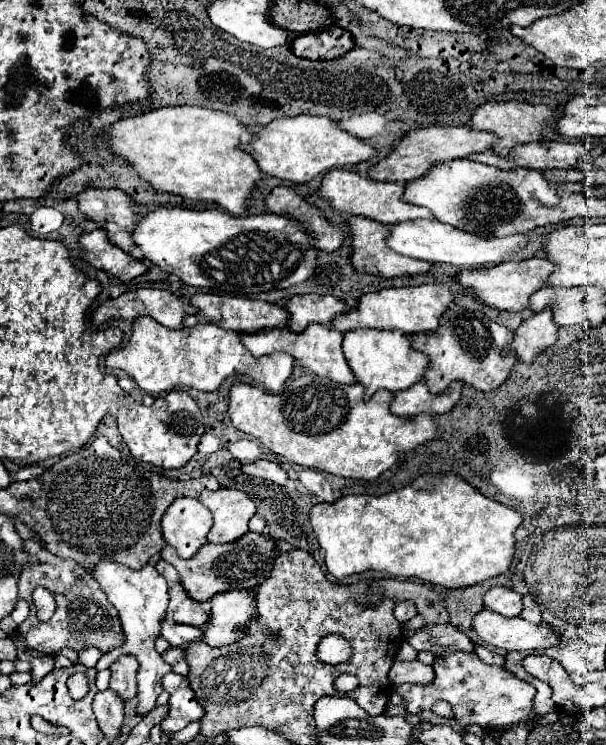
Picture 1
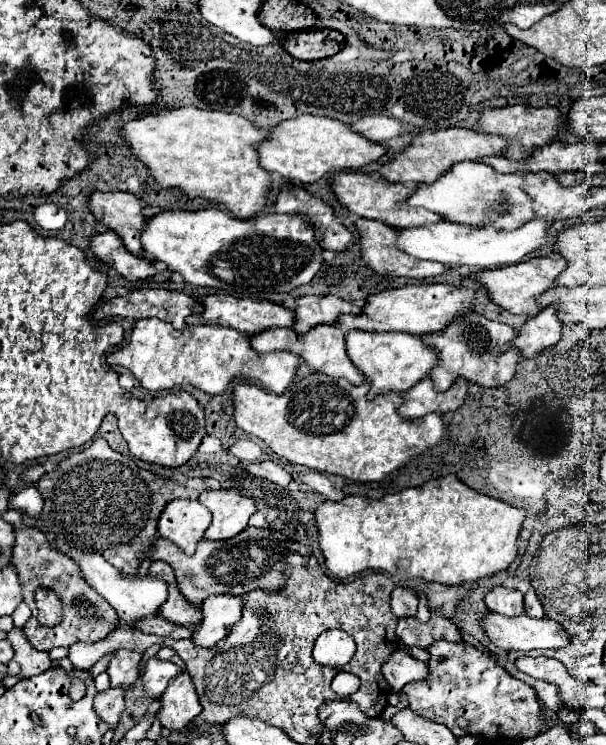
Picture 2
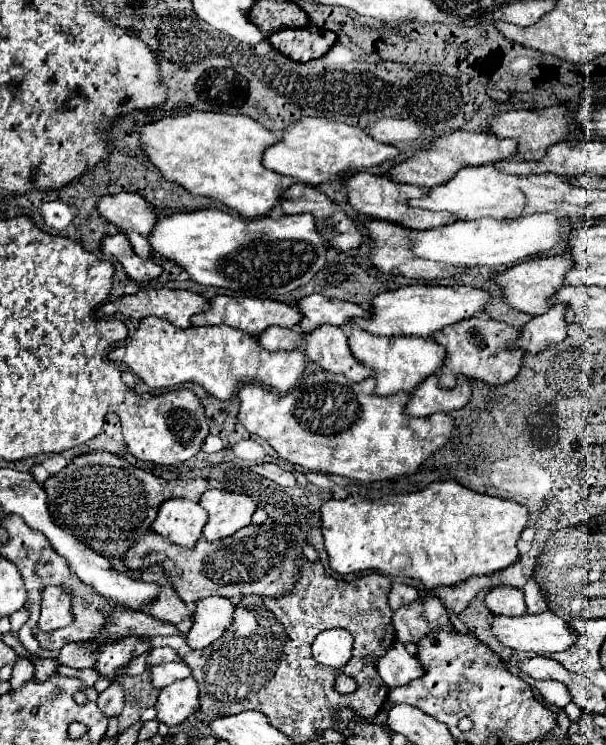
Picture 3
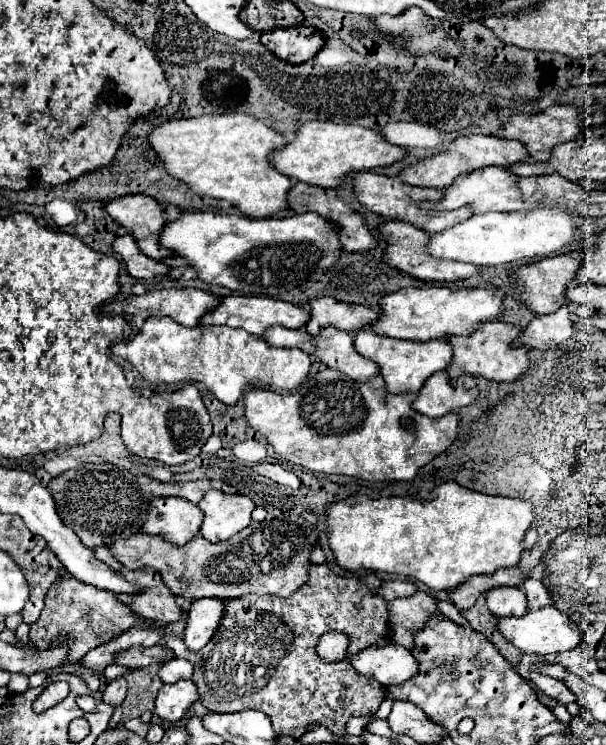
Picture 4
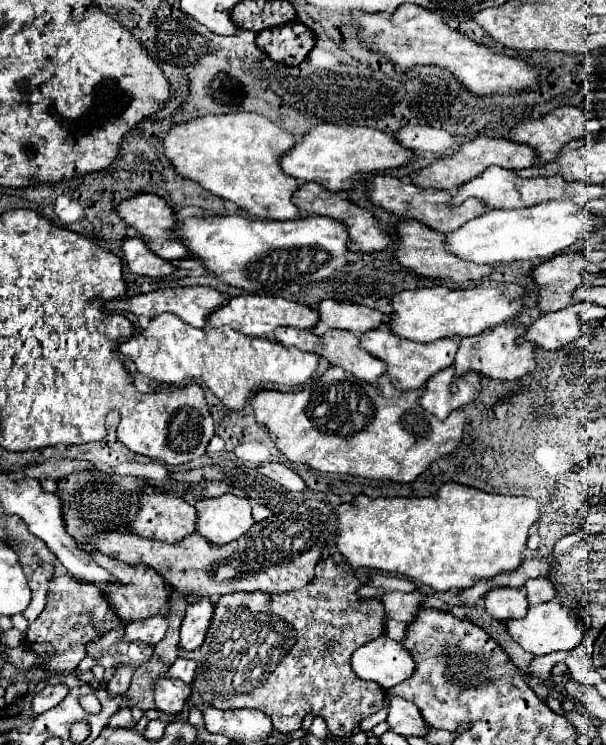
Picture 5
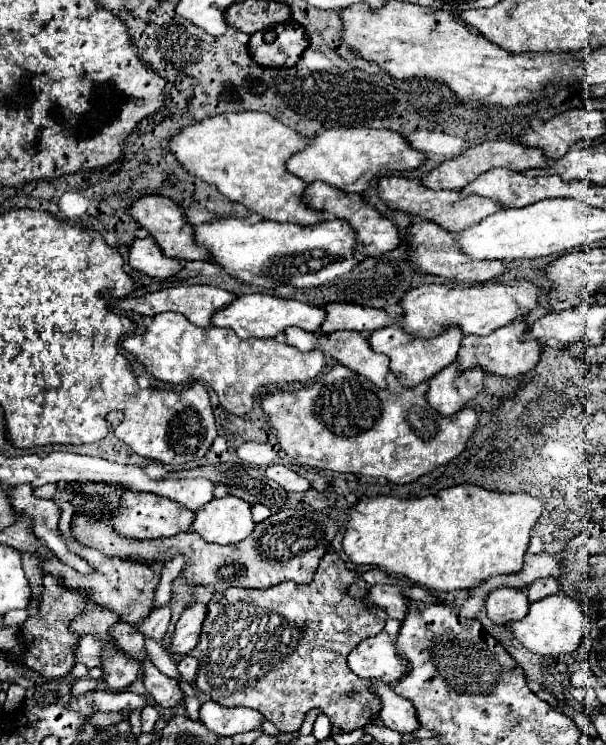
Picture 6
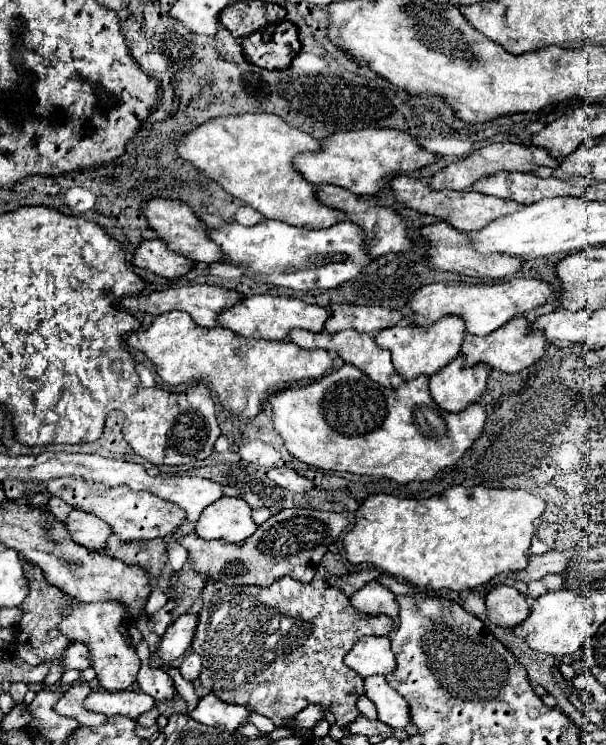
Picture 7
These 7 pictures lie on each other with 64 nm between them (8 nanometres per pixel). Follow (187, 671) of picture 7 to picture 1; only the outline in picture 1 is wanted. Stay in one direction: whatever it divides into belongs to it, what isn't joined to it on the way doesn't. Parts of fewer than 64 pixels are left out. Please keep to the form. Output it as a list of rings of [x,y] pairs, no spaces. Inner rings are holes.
[[[104,560],[100,562],[92,576],[100,584],[100,588],[106,592],[108,600],[120,614],[120,622],[124,628],[126,642],[122,648],[118,648],[120,654],[130,654],[136,656],[140,668],[138,668],[138,706],[136,712],[140,716],[146,716],[150,710],[156,708],[156,698],[162,692],[162,676],[166,672],[172,672],[172,668],[162,660],[162,656],[154,650],[154,642],[160,636],[160,620],[166,616],[166,606],[168,606],[168,588],[164,576],[156,572],[154,566],[146,564],[138,570],[132,570],[128,566]]]

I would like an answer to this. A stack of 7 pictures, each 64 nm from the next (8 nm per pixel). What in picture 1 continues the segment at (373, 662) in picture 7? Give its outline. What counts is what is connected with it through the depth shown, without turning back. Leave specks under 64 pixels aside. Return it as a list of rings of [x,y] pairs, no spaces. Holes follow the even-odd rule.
[[[412,660],[412,662],[394,662],[390,668],[390,682],[394,686],[400,686],[404,682],[412,682],[412,684],[432,684],[434,680],[434,670],[432,666],[422,664],[420,660]]]

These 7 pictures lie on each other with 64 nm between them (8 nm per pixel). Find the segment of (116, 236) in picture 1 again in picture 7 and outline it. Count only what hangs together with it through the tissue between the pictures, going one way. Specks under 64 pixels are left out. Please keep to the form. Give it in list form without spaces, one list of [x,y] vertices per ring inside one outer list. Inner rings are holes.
[[[154,198],[150,202],[144,202],[140,206],[140,210],[146,216],[148,226],[158,234],[160,240],[166,242],[168,250],[184,254],[186,258],[190,258],[194,262],[220,262],[222,260],[220,248],[212,240],[206,238],[206,226],[198,220],[198,216],[192,212],[192,208],[186,202]]]

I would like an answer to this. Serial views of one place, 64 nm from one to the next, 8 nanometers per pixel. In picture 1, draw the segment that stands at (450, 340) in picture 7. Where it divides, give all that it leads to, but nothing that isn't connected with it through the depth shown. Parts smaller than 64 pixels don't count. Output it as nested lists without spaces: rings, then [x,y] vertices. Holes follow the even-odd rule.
[[[350,330],[344,334],[344,356],[356,376],[356,382],[364,386],[364,400],[370,400],[372,392],[384,388],[390,392],[406,390],[422,380],[428,368],[428,356],[410,346],[410,338],[404,332],[376,332],[376,330]]]

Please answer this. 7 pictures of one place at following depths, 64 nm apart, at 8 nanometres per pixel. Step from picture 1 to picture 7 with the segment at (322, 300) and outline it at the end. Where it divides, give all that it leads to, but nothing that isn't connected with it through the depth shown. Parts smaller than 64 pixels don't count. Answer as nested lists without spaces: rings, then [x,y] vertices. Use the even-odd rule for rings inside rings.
[[[334,304],[330,306],[332,314],[326,320],[326,332],[340,330],[358,330],[366,334],[380,332],[384,328],[396,326],[402,320],[402,314],[396,310],[380,308],[380,306],[354,306],[354,304]]]

